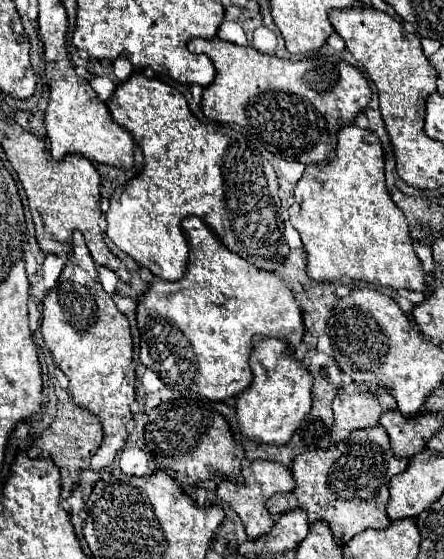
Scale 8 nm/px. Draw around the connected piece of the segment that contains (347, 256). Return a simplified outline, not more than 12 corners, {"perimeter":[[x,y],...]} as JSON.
{"perimeter":[[356,125],[290,223],[312,281],[428,295],[384,147]]}

